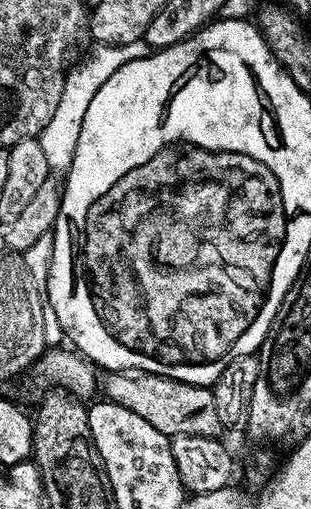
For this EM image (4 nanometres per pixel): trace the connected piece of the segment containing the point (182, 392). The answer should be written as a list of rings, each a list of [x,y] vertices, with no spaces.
[[[106,371],[103,376],[104,399],[111,404],[123,406],[123,410],[131,410],[131,414],[139,414],[143,422],[151,422],[155,430],[170,438],[191,434],[211,438],[220,437],[223,425],[219,418],[219,410],[215,410],[215,394],[212,387],[204,384],[188,384],[175,378],[156,376],[150,372]]]

